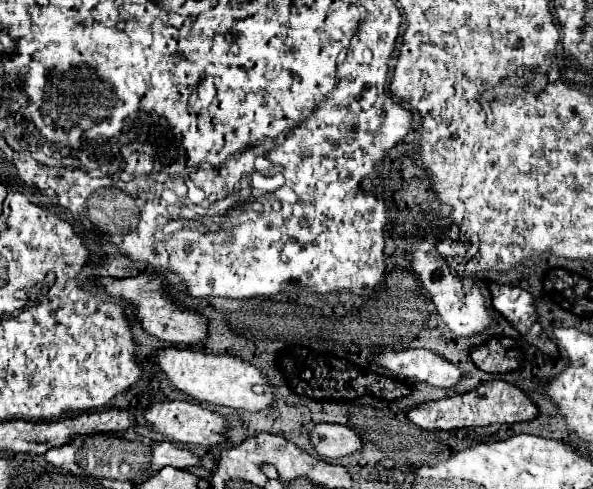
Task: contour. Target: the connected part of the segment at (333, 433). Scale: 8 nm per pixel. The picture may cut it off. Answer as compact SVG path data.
M327 423L315 425L315 429L311 431L311 443L317 449L317 453L327 459L339 459L357 453L363 447L361 437L353 429L345 425L327 425Z

